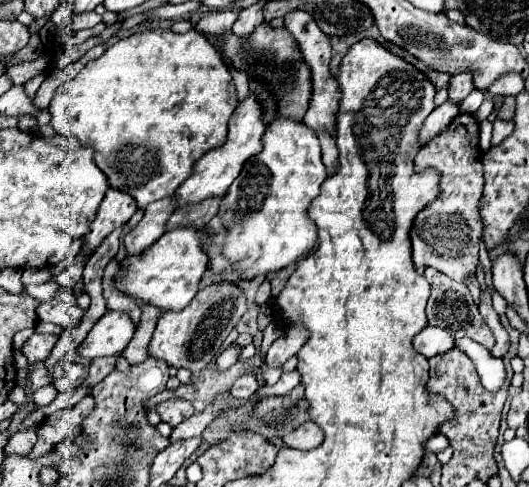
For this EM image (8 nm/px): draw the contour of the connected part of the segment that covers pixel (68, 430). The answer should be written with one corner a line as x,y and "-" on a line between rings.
87,395
75,407
65,409
65,411
57,411
55,415
47,417
37,427
37,441
35,441
35,445
27,457
39,459
39,457
47,455
49,451
53,451
55,445
61,443
63,439
77,437
81,431
81,421
85,419
85,415
91,409
93,409
93,397

